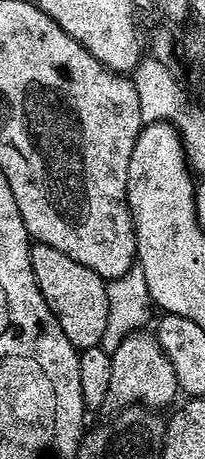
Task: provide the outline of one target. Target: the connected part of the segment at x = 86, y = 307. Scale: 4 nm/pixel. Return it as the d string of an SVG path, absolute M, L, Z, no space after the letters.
M35 243L31 247L30 264L34 268L34 280L45 297L50 311L57 317L66 332L70 344L78 351L91 346L99 346L102 332L106 332L106 312L108 311L108 282L96 272L86 268L76 260L66 256L66 252L58 252L58 248L50 248L50 244Z

